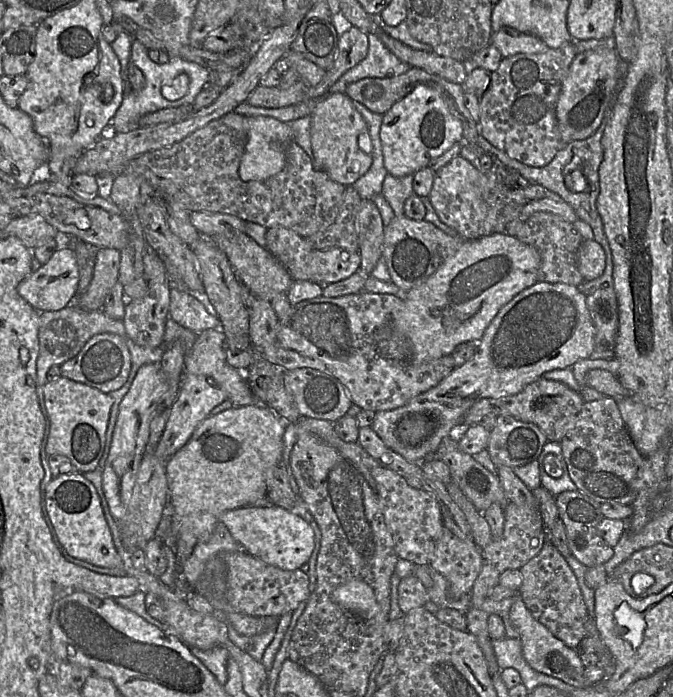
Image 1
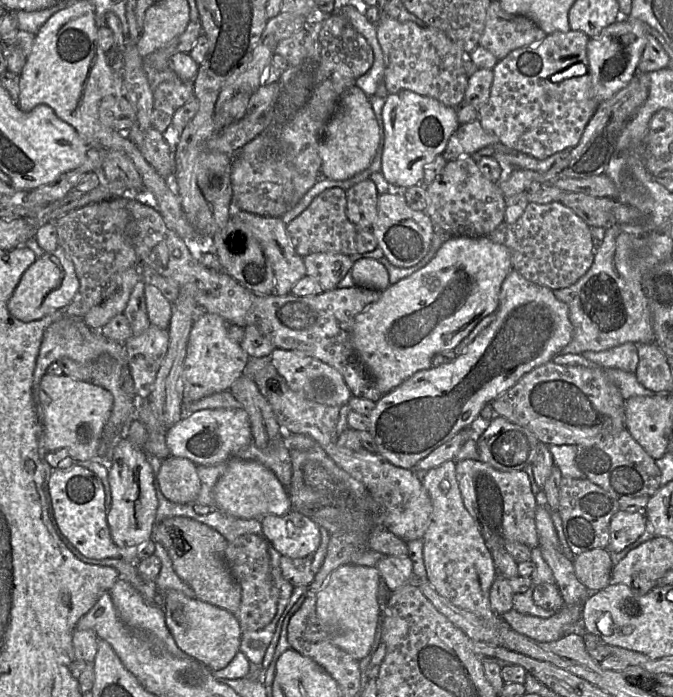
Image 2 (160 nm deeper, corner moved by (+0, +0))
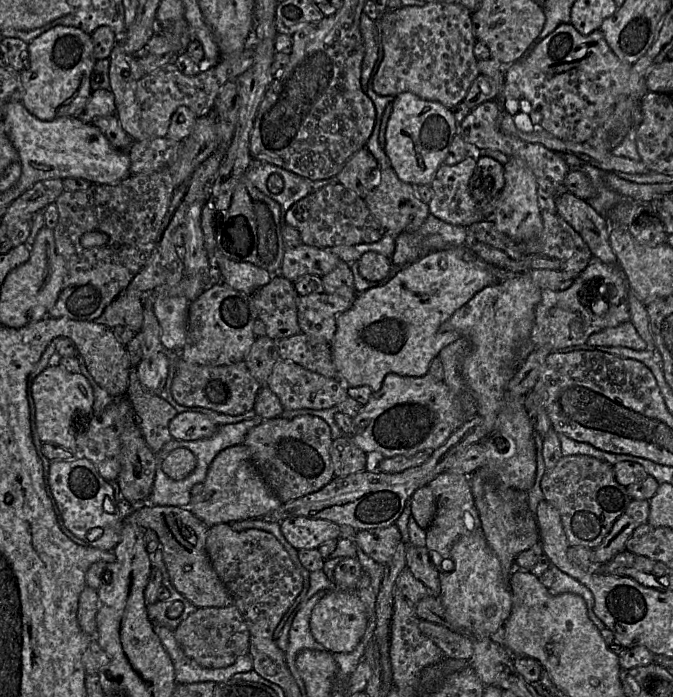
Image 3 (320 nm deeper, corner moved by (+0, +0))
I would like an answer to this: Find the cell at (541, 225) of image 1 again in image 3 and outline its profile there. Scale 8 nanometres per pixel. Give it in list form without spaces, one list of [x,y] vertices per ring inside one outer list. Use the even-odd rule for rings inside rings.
[[[542,211],[543,229],[541,233],[530,239],[515,239],[498,230],[495,223],[485,218],[468,228],[468,234],[477,242],[494,247],[508,255],[514,261],[521,261],[529,256],[546,256],[558,259],[561,267],[558,270],[581,273],[593,258],[591,251],[581,235],[557,213]]]

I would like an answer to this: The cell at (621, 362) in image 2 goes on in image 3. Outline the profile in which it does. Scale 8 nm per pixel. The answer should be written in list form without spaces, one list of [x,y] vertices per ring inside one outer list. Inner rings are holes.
[[[631,321],[593,333],[587,343],[593,347],[622,346],[637,351],[646,349],[646,343],[639,336]]]

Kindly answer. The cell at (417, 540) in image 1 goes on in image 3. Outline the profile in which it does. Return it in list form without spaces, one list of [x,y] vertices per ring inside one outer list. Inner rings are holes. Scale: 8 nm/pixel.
[[[280,358],[273,367],[267,385],[280,399],[284,410],[328,409],[344,401],[347,397],[346,389],[348,389],[340,379],[327,378],[294,362]]]

